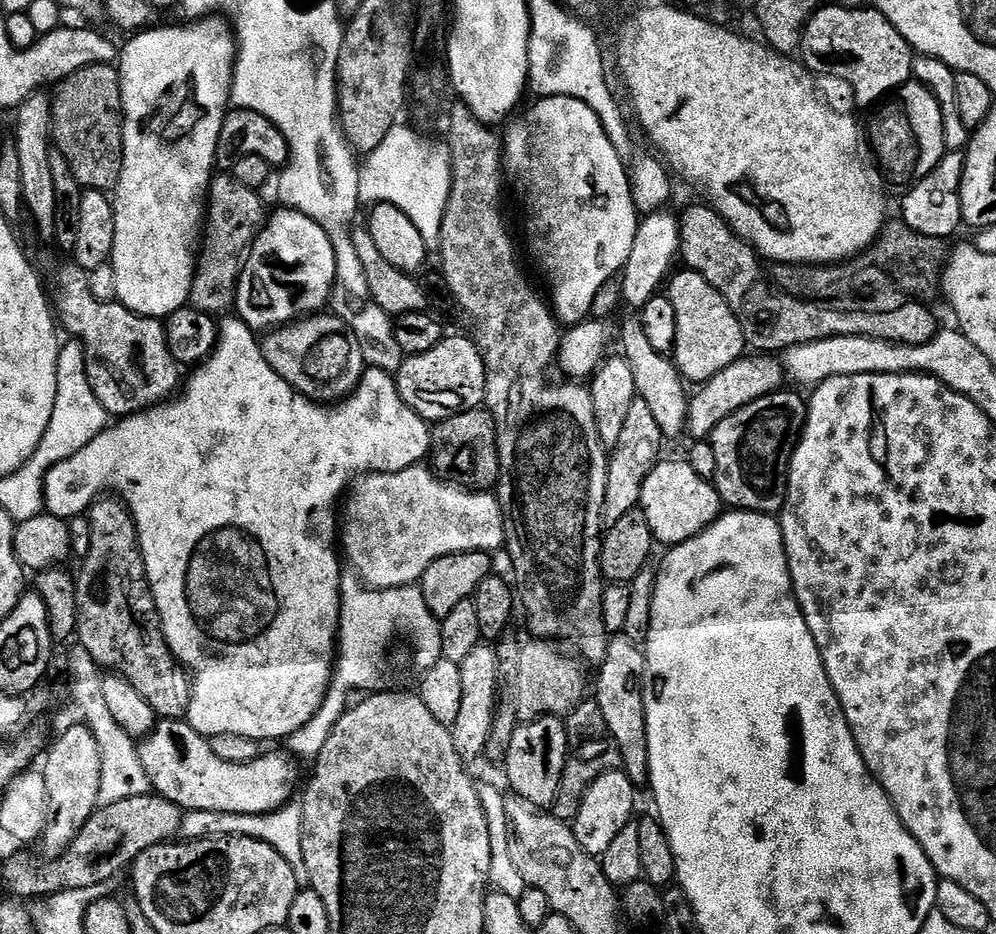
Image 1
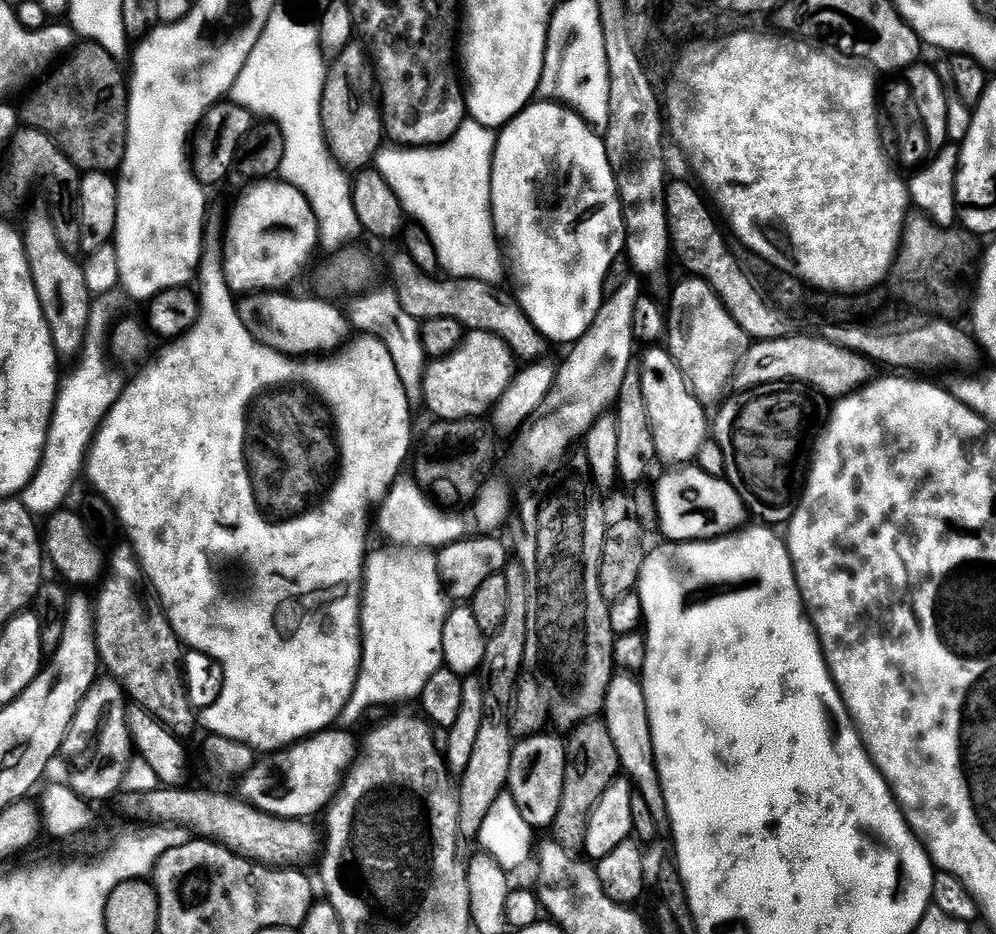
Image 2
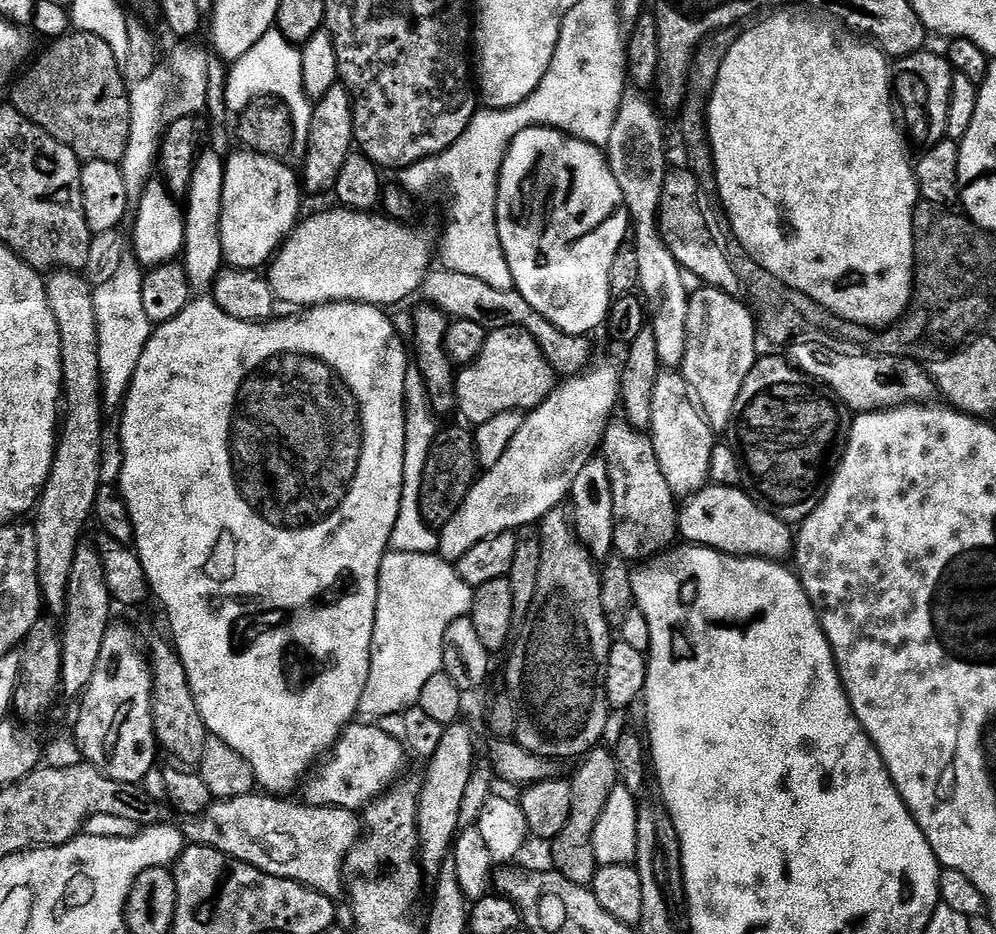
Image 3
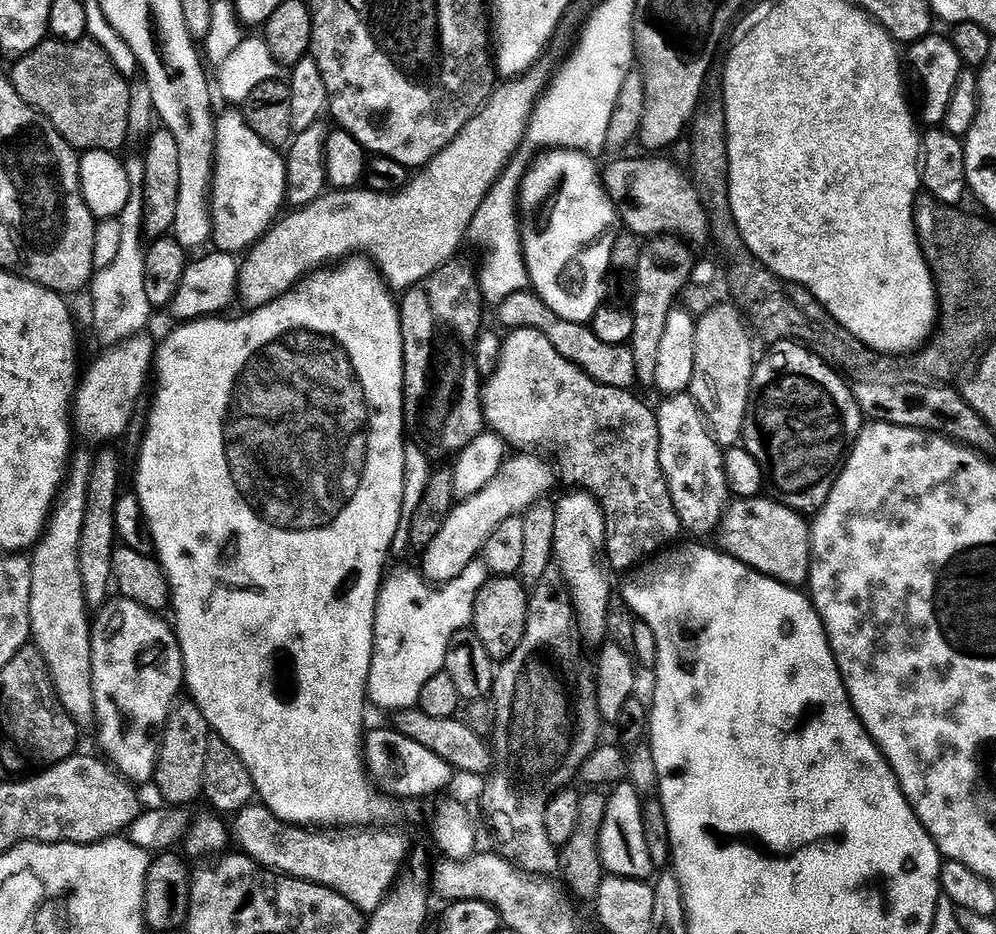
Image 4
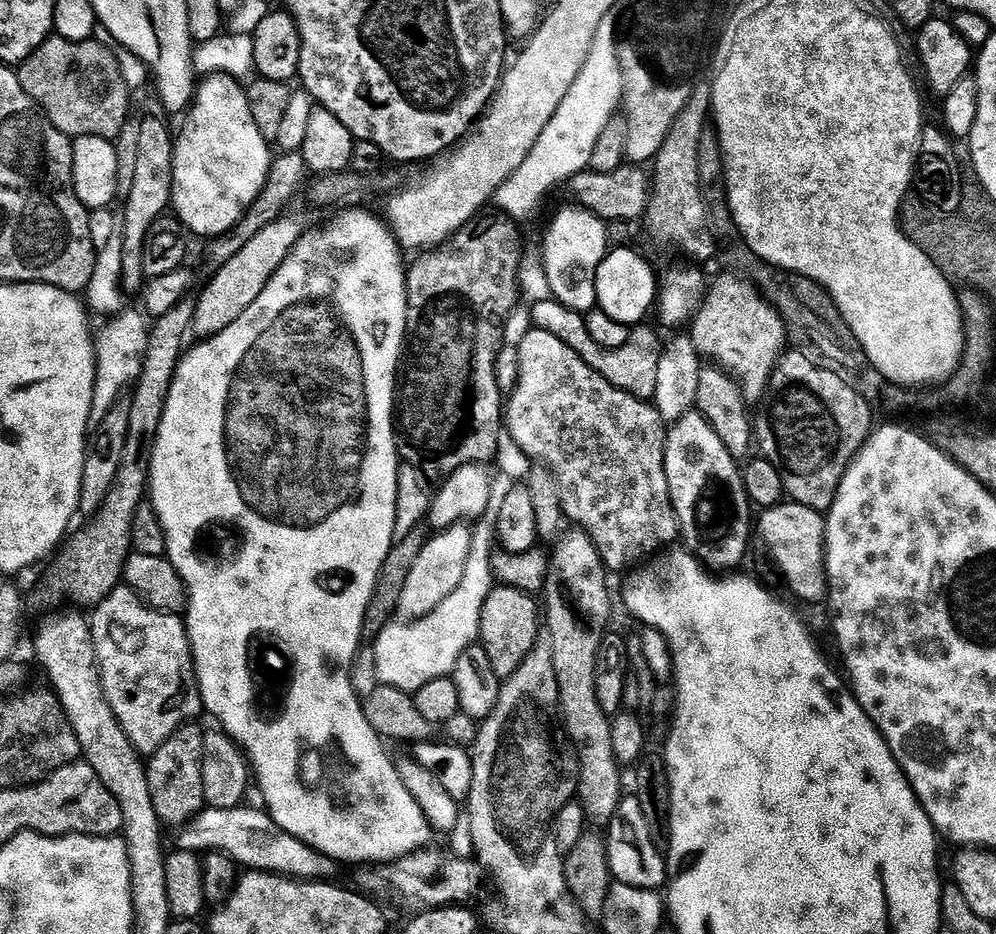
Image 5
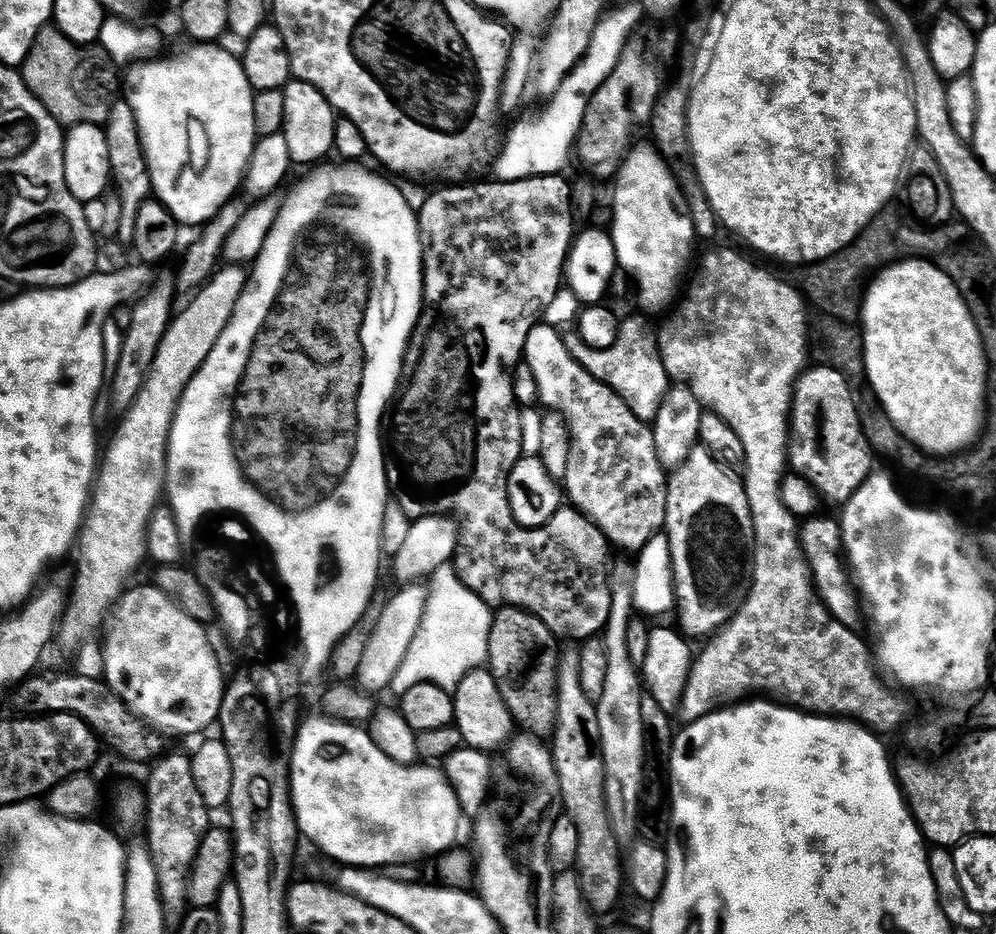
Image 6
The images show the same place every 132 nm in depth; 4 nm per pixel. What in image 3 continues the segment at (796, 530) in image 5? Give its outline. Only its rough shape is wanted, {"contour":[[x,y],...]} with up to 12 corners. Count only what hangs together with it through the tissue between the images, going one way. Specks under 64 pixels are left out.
{"contour":[[705,486],[679,509],[687,543],[783,561],[794,532],[743,487]]}

